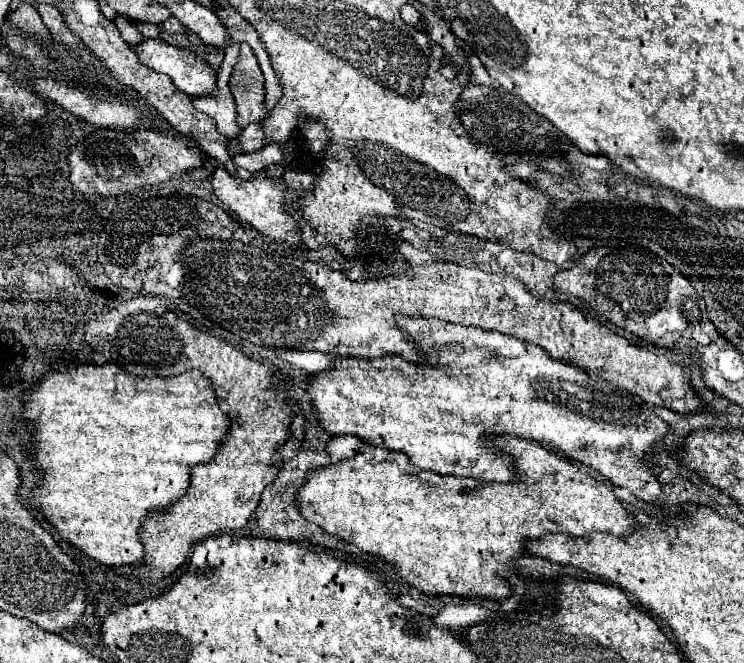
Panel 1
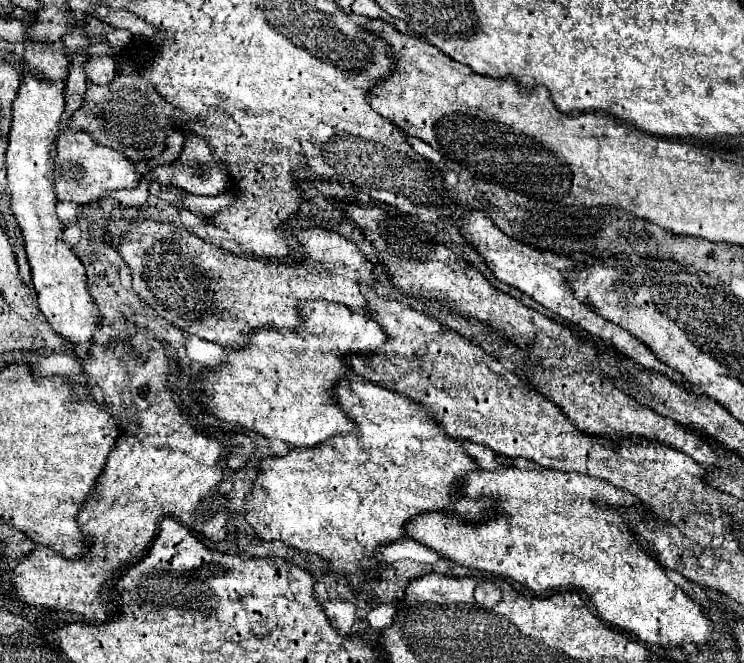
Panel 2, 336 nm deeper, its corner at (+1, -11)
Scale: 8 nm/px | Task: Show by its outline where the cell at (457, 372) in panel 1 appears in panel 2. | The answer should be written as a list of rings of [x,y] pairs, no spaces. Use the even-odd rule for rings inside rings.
[[[312,300],[300,304],[300,312],[304,316],[304,328],[296,328],[296,332],[288,332],[286,328],[280,332],[264,328],[254,330],[248,348],[230,352],[228,362],[220,370],[204,372],[204,384],[196,384],[194,390],[204,390],[204,404],[208,412],[226,422],[242,424],[262,436],[276,436],[294,448],[314,448],[332,436],[346,436],[350,432],[356,432],[356,422],[346,416],[332,394],[336,382],[346,378],[352,370],[348,364],[350,358],[356,354],[372,354],[382,344],[386,344],[388,334],[370,316],[358,314],[344,304]]]

